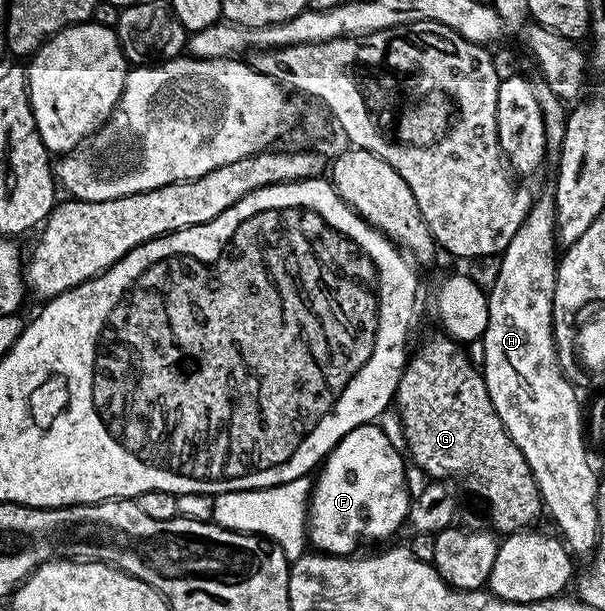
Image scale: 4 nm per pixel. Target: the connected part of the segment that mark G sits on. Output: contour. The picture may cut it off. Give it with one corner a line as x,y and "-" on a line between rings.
449,336
434,337
422,345
418,354
411,356
402,368
400,383
394,393
393,404
398,405
396,416
402,425
404,449
409,460
419,465
427,478
459,479
471,477
474,489
482,496
486,504
486,517
490,520
489,528
495,534
516,533
535,524
538,516
543,516
542,496
538,494
538,484
534,481
532,471
516,443
508,435
500,415
492,407
486,381
482,370
471,361
467,350

